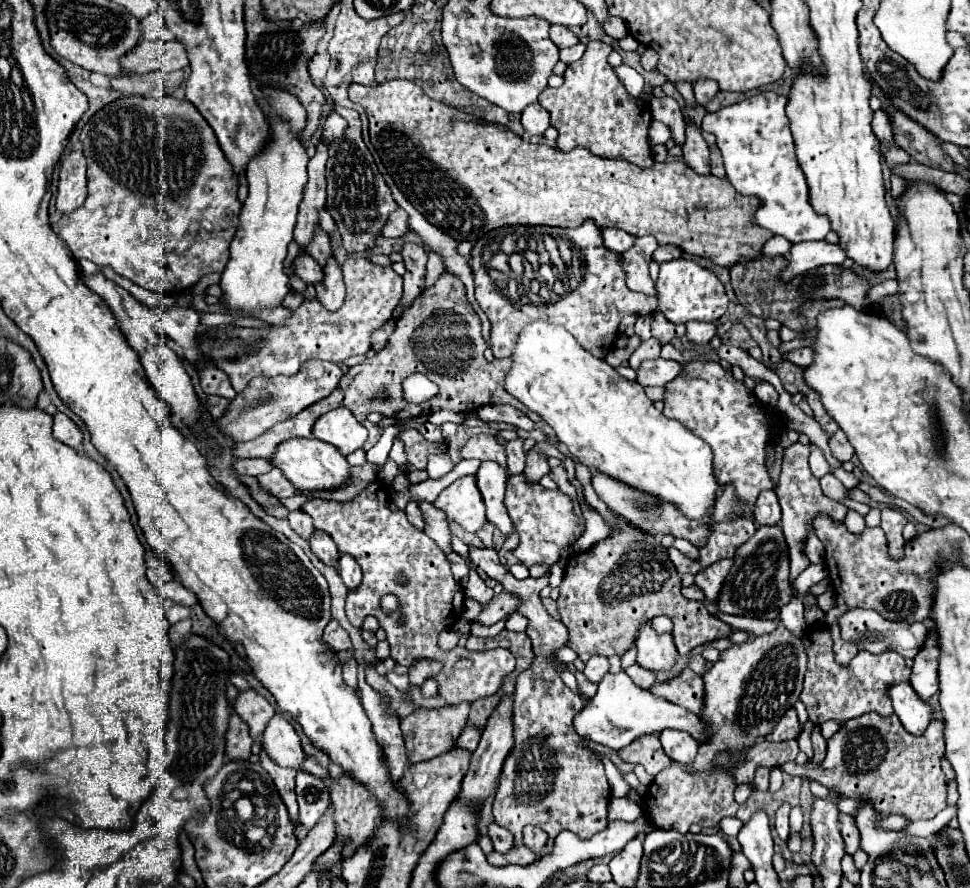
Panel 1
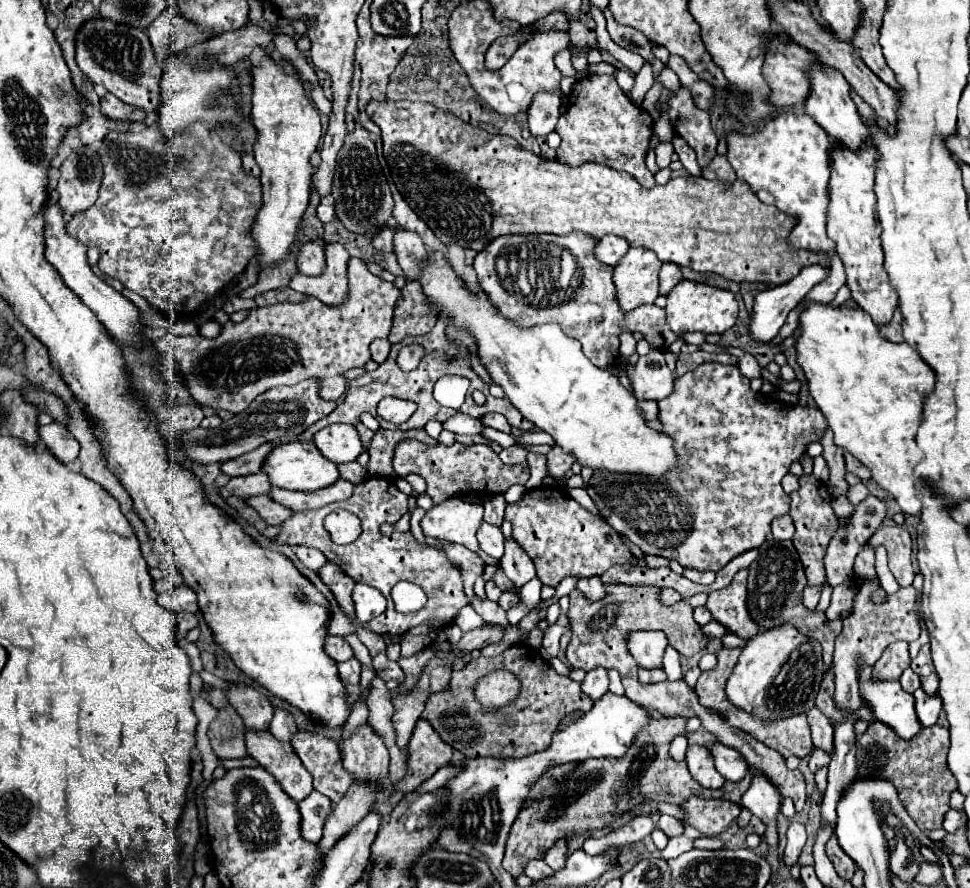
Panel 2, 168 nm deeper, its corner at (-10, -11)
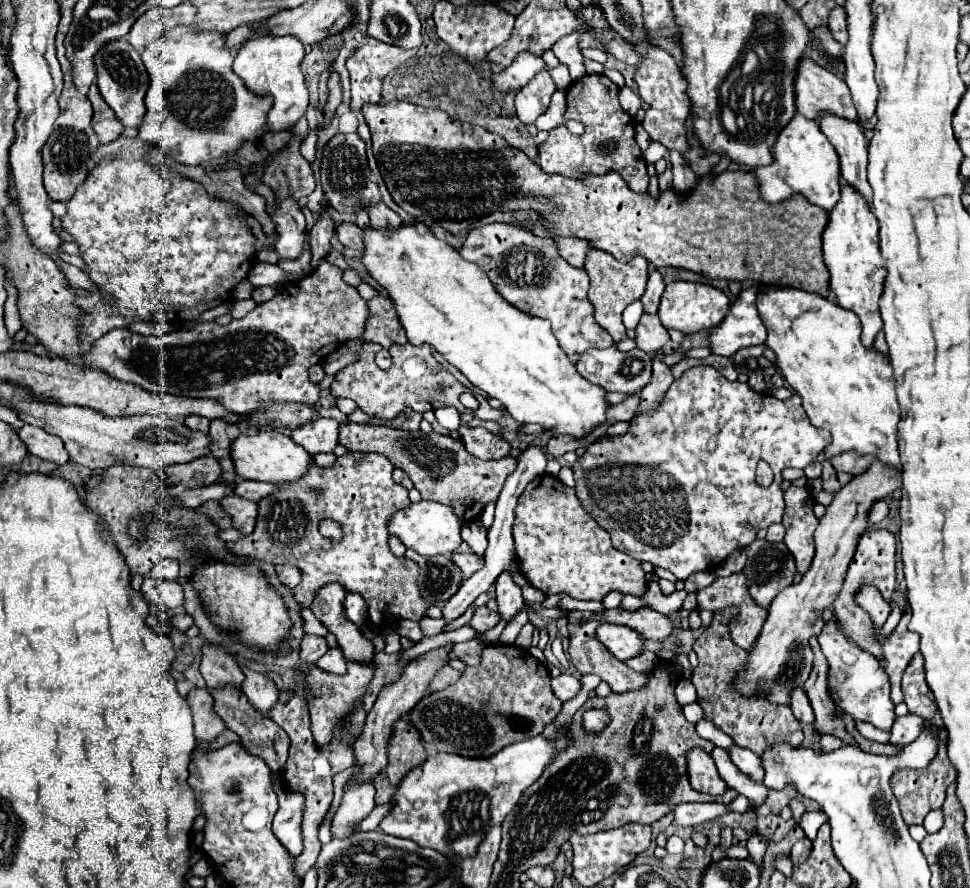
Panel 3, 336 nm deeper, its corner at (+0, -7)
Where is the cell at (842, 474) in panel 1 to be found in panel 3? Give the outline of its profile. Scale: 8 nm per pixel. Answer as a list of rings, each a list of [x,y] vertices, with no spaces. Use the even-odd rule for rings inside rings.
[[[876,501],[874,505],[872,505],[872,509],[870,509],[870,515],[868,515],[868,523],[870,525],[876,525],[876,523],[880,523],[882,519],[886,519],[888,517],[888,503],[886,501]]]

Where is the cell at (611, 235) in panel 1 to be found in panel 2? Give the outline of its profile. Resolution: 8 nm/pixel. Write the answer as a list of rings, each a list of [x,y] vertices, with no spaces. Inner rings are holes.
[[[606,235],[596,245],[596,257],[598,257],[598,261],[614,267],[628,253],[628,249],[630,249],[630,245],[622,237]]]

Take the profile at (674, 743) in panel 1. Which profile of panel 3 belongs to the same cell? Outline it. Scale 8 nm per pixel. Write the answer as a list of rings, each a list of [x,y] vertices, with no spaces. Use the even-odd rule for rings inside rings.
[[[702,749],[688,751],[688,777],[692,787],[700,793],[722,795],[728,789],[728,785],[720,779],[712,757]]]

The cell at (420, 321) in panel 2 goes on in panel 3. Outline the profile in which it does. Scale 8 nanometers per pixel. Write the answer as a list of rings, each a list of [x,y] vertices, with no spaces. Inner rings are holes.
[[[372,297],[368,305],[370,305],[370,317],[366,321],[366,333],[362,333],[360,339],[380,343],[386,349],[390,345],[406,343],[404,327],[398,321],[390,297]]]

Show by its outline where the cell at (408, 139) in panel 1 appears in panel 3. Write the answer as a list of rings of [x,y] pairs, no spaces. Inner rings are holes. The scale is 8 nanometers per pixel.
[[[390,101],[386,105],[364,105],[362,115],[370,127],[374,155],[394,203],[426,227],[442,227],[452,235],[458,235],[468,233],[480,219],[494,211],[534,209],[540,215],[546,215],[552,231],[586,239],[590,241],[590,247],[602,249],[622,263],[642,255],[654,267],[682,267],[710,279],[752,281],[764,285],[776,283],[828,297],[830,273],[826,273],[822,261],[822,229],[828,225],[828,211],[812,205],[802,195],[794,195],[782,203],[762,201],[758,179],[750,171],[738,169],[724,171],[716,177],[706,175],[688,197],[670,189],[660,193],[660,199],[654,201],[648,193],[634,193],[614,171],[602,177],[588,175],[580,181],[564,175],[548,175],[540,165],[530,161],[520,149],[508,145],[500,135],[492,135],[482,127],[466,131],[464,123],[450,119],[438,109],[418,107],[408,101]]]

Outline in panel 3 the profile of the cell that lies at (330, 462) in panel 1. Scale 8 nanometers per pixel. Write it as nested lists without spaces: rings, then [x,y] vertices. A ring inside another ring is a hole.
[[[258,431],[258,433],[240,433],[230,445],[230,457],[234,461],[236,475],[240,479],[268,481],[268,483],[286,483],[298,481],[312,463],[310,453],[306,453],[300,445],[296,445],[288,435],[278,431]]]

